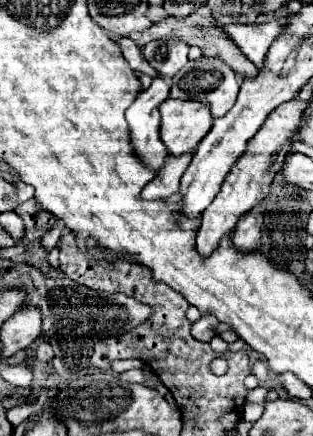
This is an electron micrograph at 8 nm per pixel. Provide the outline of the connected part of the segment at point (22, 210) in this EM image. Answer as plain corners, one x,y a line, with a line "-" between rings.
28,200
28,202
20,204
16,208
16,214
24,220
28,242
40,240
44,236
44,232
56,224
56,218
50,216
50,212
42,212
42,208
38,208
36,200

